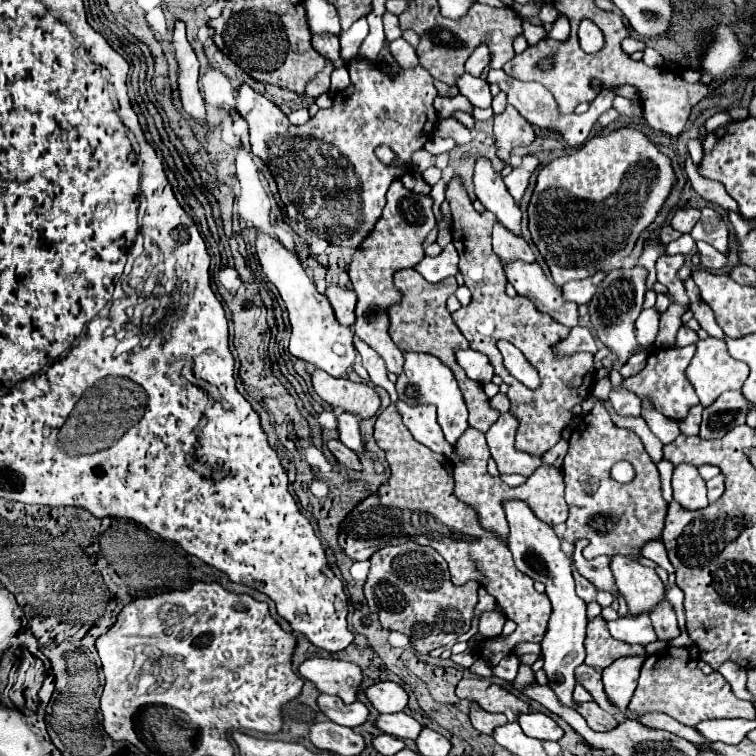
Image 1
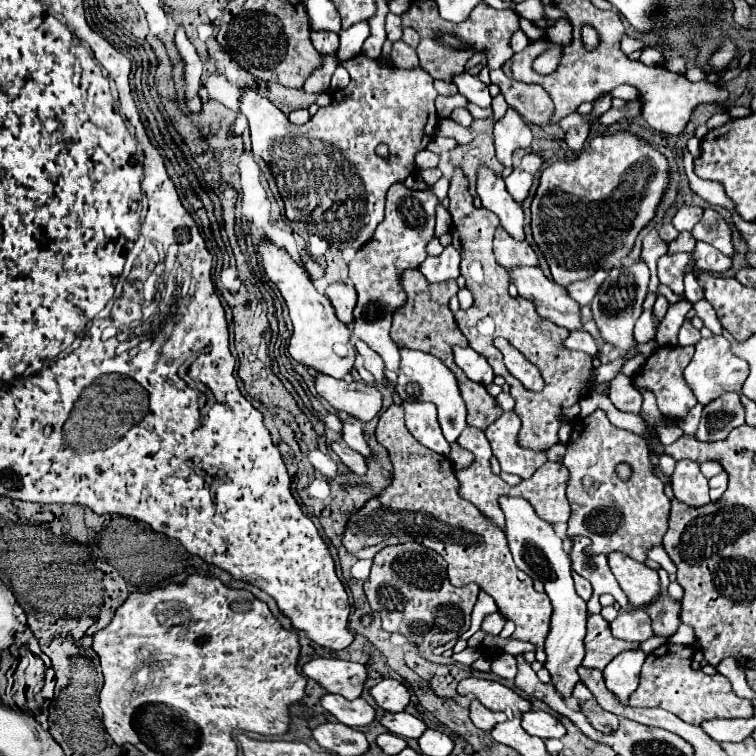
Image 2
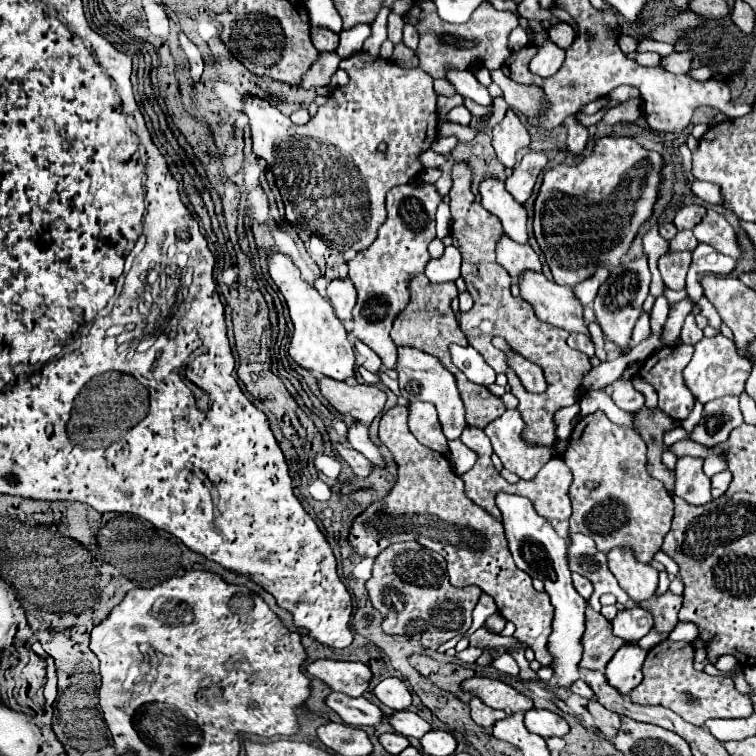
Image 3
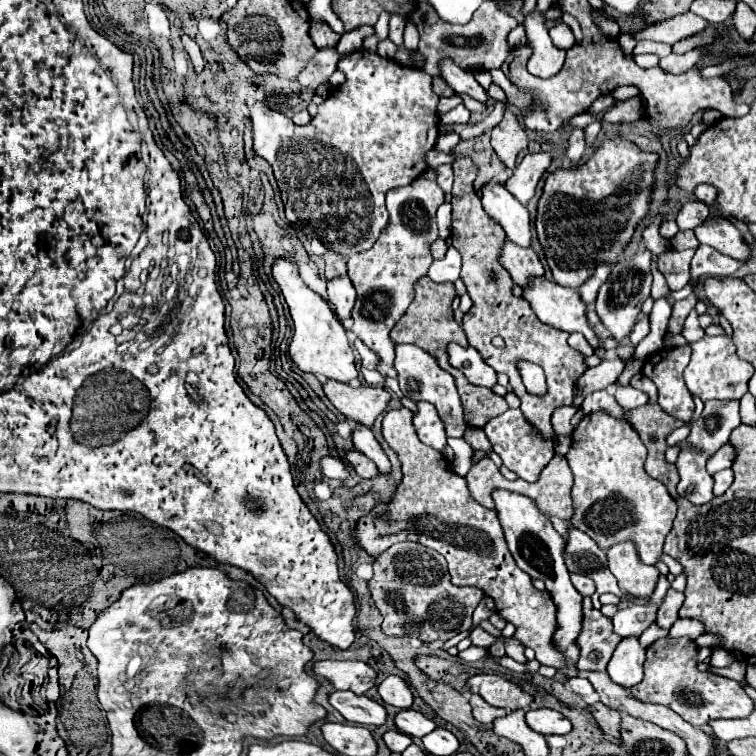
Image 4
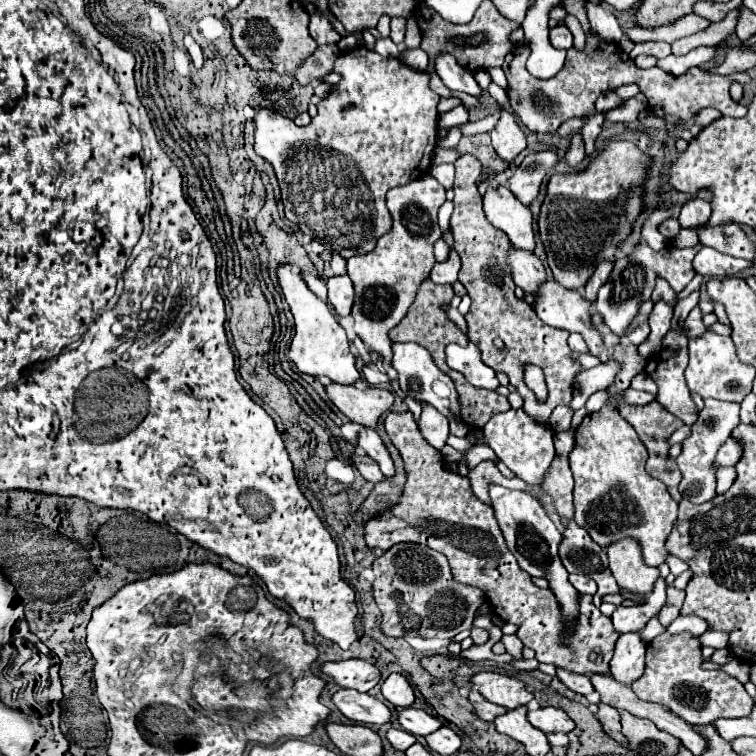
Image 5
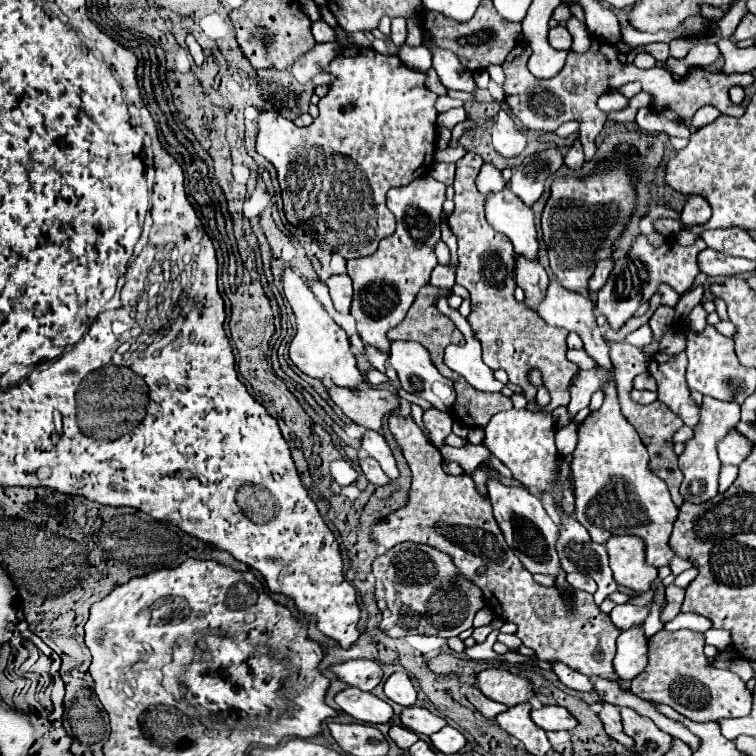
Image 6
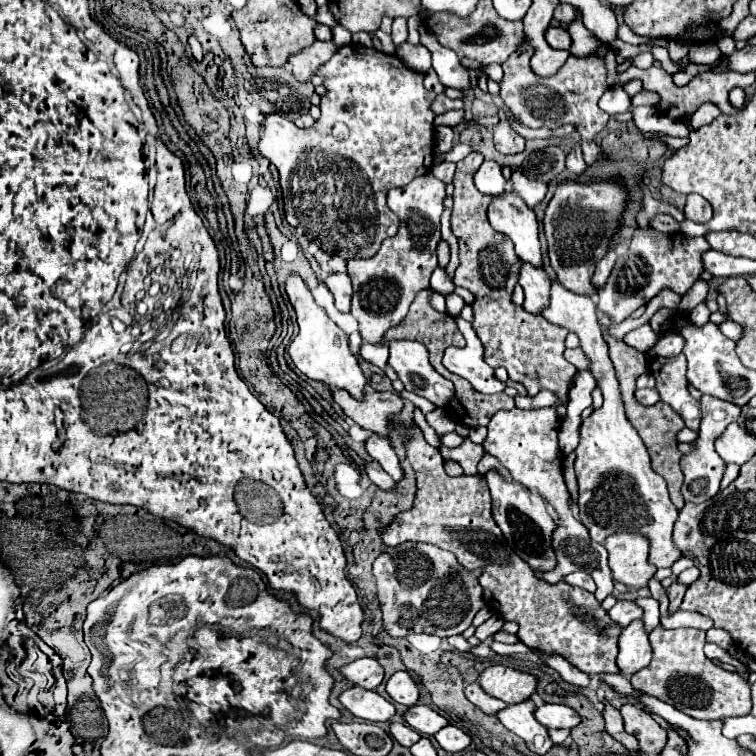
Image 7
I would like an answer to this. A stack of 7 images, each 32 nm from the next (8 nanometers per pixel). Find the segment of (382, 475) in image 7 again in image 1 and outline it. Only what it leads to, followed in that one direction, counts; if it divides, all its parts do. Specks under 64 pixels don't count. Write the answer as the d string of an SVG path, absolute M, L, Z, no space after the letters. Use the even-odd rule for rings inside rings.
M330 440L326 446L328 446L328 450L338 458L340 464L344 464L344 466L348 466L348 468L352 468L352 470L364 470L364 466L362 466L358 454L352 452L350 448L346 448L340 440Z

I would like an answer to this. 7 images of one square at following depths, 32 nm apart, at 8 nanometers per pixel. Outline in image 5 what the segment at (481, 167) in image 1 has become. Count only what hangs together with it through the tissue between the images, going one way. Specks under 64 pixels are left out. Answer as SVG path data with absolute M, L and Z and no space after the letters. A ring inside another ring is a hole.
M506 186L486 192L484 212L488 222L502 230L514 248L534 252L536 240L532 228L532 212Z

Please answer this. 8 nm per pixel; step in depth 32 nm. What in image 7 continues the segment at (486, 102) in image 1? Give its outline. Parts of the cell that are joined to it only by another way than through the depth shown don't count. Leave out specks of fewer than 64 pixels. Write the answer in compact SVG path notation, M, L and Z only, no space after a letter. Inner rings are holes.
M420 24L418 32L420 32L420 44L426 46L428 52L432 54L432 68L436 70L440 82L444 86L450 86L456 90L470 88L468 70L460 64L456 52L450 52L448 48L440 46L436 36L432 32L428 32L428 28L424 24Z

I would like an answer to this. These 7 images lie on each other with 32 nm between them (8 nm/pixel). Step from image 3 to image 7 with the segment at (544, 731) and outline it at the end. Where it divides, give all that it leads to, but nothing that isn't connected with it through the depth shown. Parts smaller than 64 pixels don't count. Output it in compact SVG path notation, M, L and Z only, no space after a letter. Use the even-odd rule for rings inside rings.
M542 704L534 714L550 730L552 728L572 730L574 726L578 726L582 722L578 712L574 708L570 708L570 706L566 706L566 704Z

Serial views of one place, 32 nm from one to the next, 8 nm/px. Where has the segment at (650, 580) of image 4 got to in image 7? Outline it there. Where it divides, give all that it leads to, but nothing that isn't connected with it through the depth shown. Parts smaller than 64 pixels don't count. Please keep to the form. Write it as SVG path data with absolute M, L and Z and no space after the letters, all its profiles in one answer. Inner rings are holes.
M618 532L604 540L608 550L610 570L618 582L624 582L630 588L644 588L654 576L656 568L648 562L650 542L644 534L636 532Z

